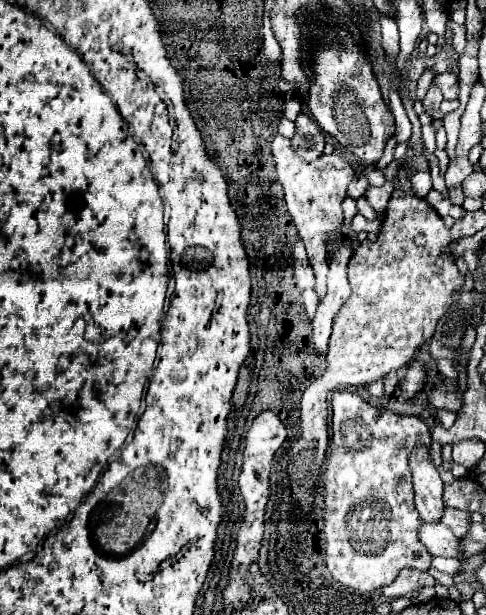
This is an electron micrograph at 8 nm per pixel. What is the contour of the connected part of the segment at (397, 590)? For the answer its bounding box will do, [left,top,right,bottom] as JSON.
[381,568,435,598]

